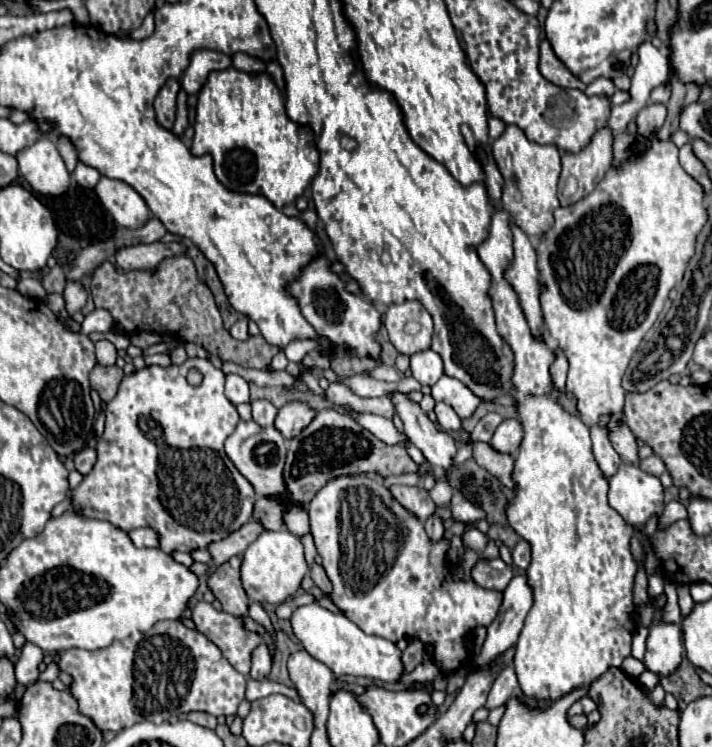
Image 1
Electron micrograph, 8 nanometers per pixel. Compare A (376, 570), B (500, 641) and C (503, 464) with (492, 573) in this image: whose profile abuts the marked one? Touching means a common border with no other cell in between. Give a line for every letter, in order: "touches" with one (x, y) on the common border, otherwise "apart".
A: touches (485, 587)
B: touches (509, 581)
C: apart

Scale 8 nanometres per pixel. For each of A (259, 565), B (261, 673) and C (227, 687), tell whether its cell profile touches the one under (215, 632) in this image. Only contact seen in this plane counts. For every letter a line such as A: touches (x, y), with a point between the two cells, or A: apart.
A: apart
B: touches (251, 658)
C: touches (221, 653)

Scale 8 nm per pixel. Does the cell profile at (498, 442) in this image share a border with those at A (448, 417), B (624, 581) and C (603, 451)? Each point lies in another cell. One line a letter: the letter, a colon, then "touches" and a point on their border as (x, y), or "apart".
A: apart
B: touches (522, 436)
C: apart

